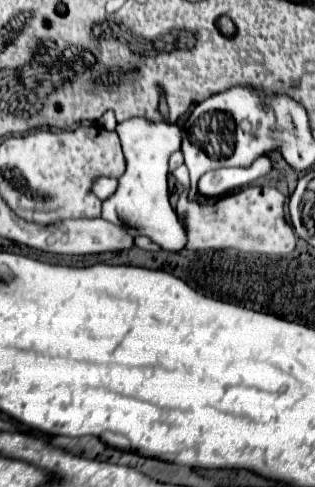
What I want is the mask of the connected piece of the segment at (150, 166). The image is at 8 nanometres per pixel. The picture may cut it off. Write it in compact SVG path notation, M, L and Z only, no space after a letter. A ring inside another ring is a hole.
M129 118L127 122L117 124L117 134L121 138L123 154L127 158L127 178L119 178L117 192L103 202L101 218L125 228L131 236L143 234L159 244L163 250L183 250L185 248L185 230L169 202L167 194L167 160L171 152L179 150L183 134L177 126L165 122L153 122L149 118Z

